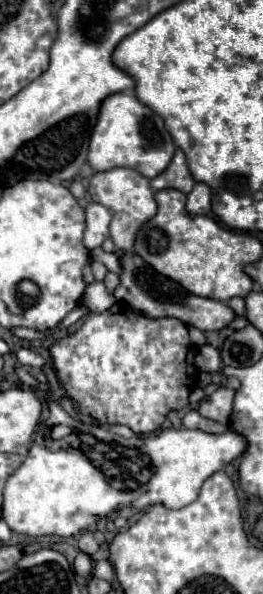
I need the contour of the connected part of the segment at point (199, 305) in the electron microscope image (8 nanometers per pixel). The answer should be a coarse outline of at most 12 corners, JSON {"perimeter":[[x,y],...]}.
{"perimeter":[[137,253],[119,257],[113,295],[149,317],[177,317],[201,331],[235,319],[197,297]]}

